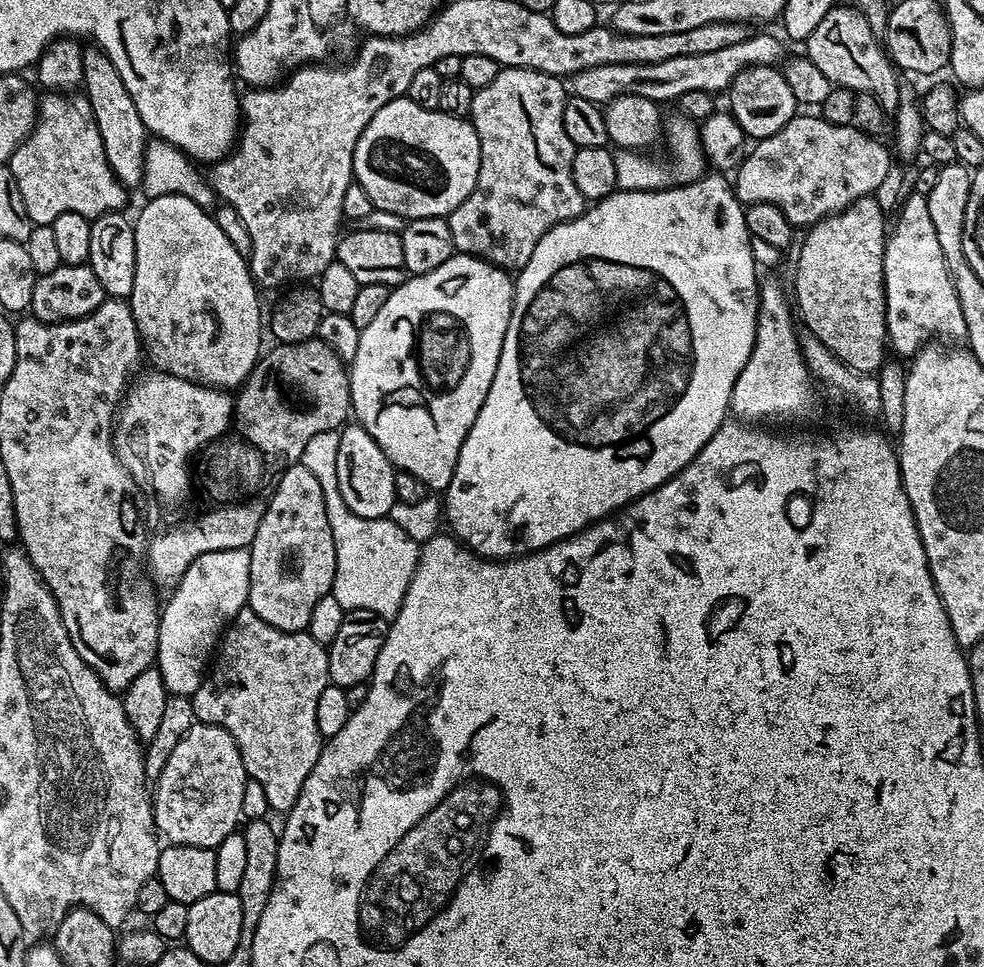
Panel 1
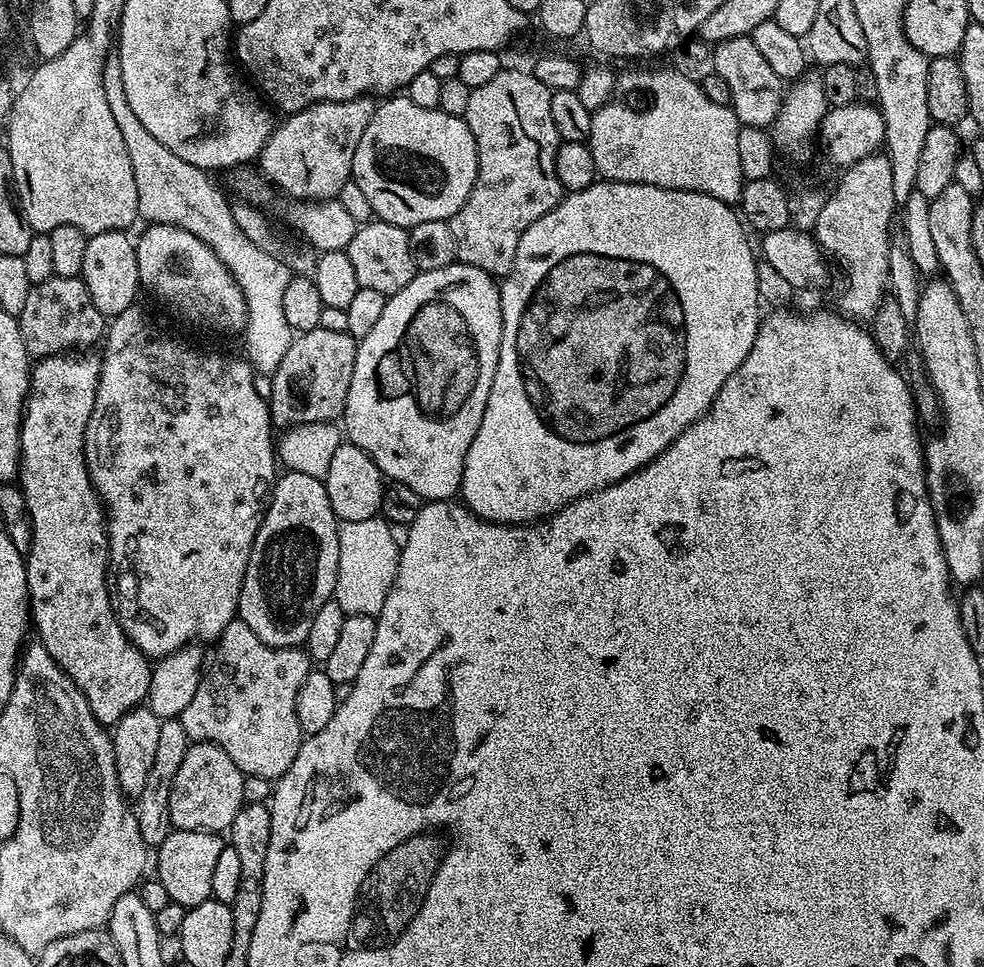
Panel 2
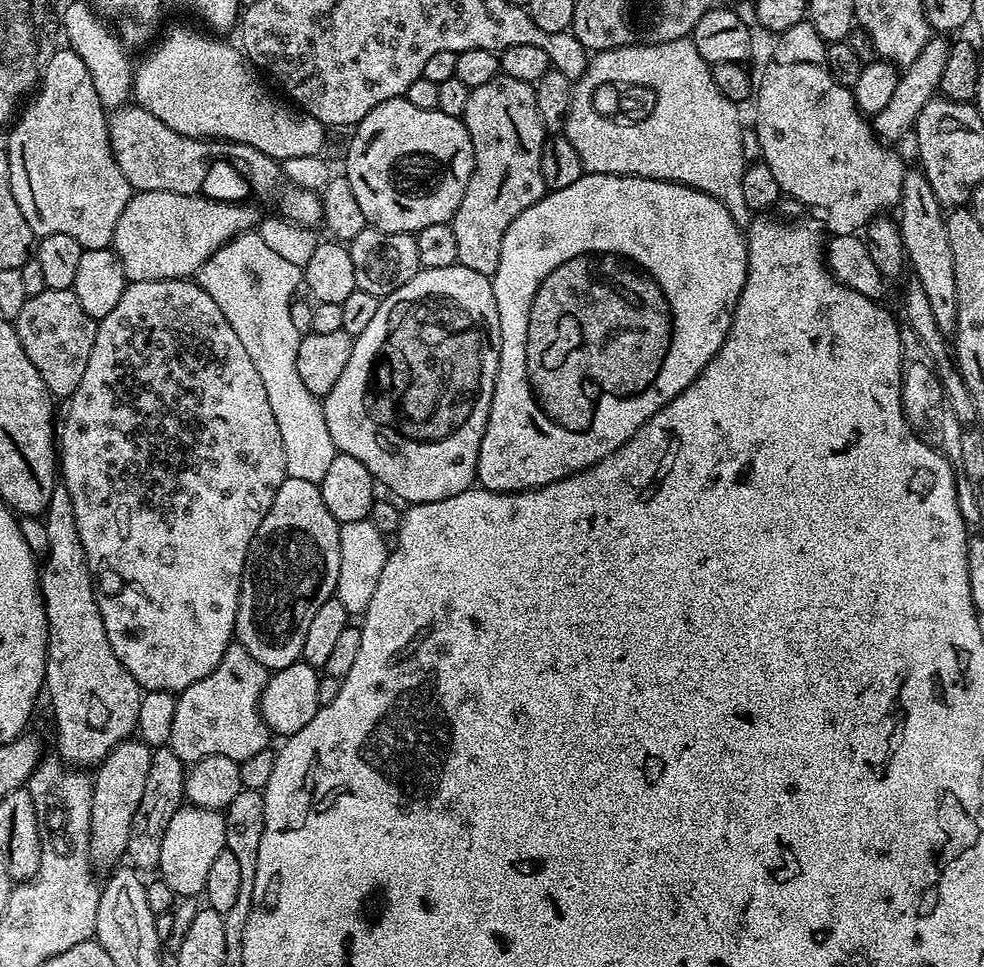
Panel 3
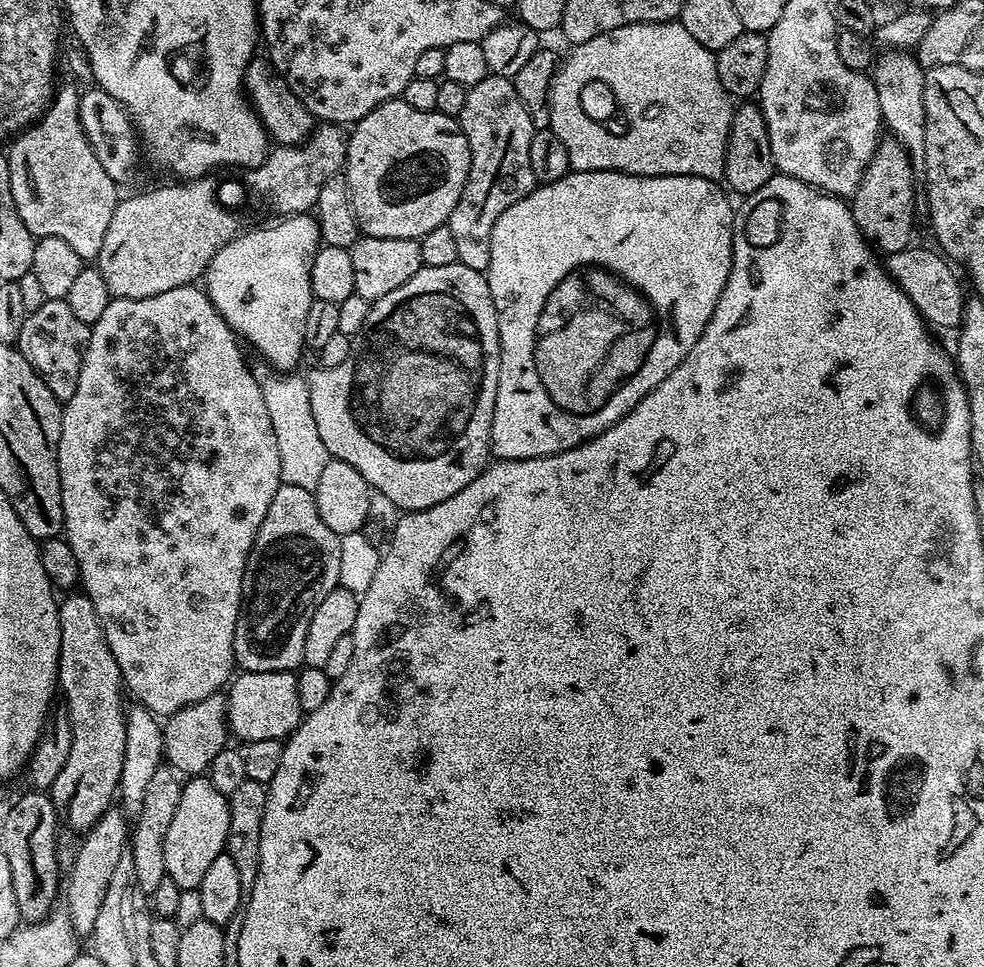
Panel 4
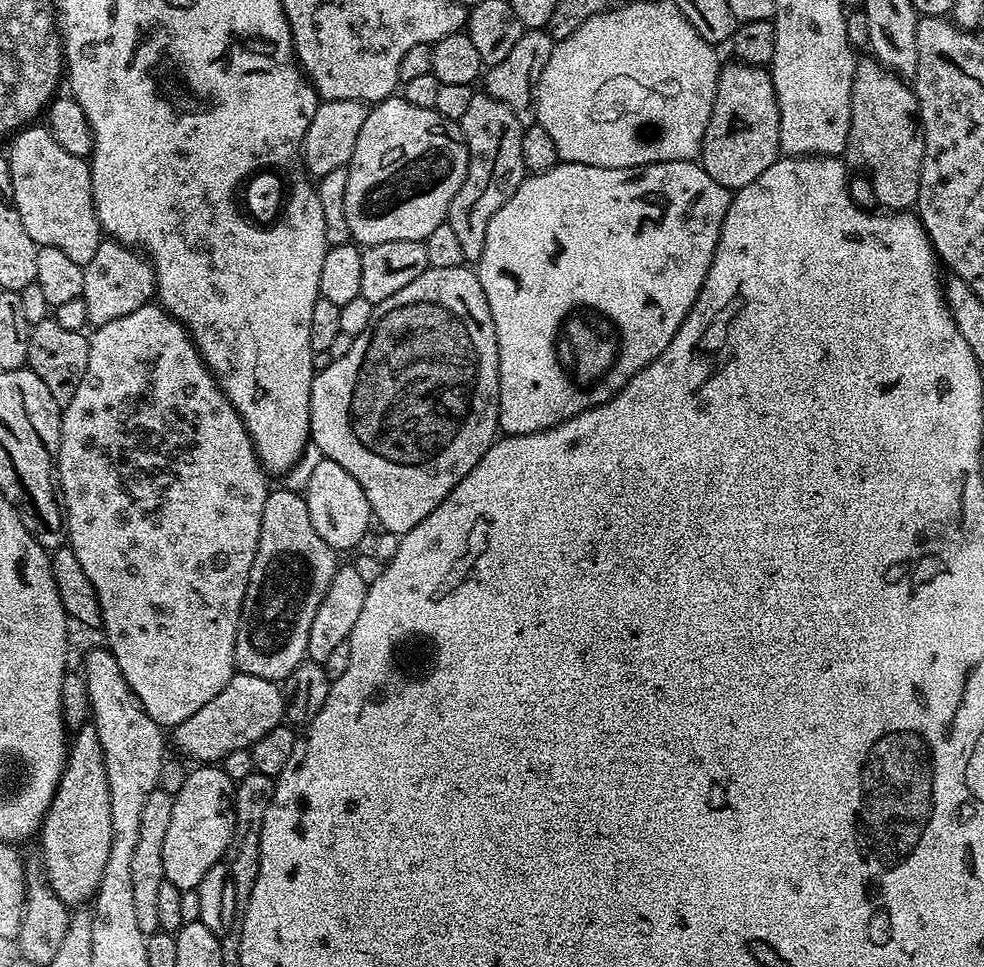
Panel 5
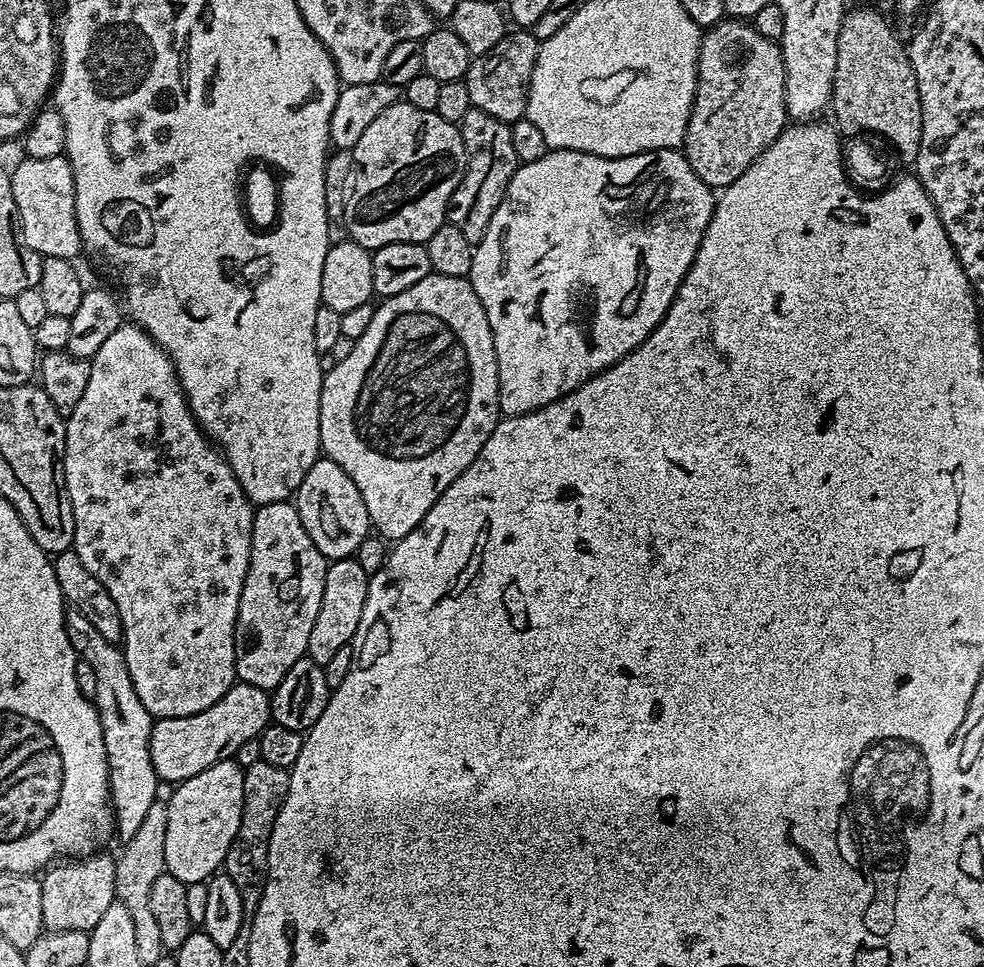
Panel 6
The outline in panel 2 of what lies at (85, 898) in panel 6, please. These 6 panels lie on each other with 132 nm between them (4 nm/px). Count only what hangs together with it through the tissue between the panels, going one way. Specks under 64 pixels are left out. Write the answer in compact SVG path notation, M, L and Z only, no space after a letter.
M80 350L75 354L63 356L45 356L37 359L30 368L28 381L28 395L24 401L24 415L20 418L20 474L18 483L24 492L26 510L32 527L32 541L30 550L26 554L28 565L28 602L30 605L30 620L37 632L38 643L46 646L50 658L58 662L58 666L72 681L82 690L86 702L90 702L90 710L94 718L105 726L114 726L130 710L141 707L148 699L153 665L149 657L143 656L130 642L130 638L122 630L118 618L112 609L112 603L108 597L108 530L106 527L106 509L96 493L96 487L88 473L88 467L84 461L84 435L86 426L90 422L90 414L94 410L94 398L98 394L98 378L100 377L100 356L92 350Z

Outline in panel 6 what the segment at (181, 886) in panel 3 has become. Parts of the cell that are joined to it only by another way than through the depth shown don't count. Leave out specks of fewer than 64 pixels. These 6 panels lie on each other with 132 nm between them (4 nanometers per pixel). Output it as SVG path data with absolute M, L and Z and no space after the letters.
M235 759L220 760L202 770L202 774L194 774L194 778L175 785L171 792L172 797L166 800L165 869L186 885L205 883L221 871L230 842L238 834L244 801L244 769Z

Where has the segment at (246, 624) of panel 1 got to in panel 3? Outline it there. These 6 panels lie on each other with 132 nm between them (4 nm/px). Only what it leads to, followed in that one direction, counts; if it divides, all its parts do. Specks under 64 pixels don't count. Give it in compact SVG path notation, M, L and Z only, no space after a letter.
M229 644L222 662L194 686L186 686L176 697L173 725L167 747L178 754L185 765L197 764L202 758L221 756L234 761L245 760L269 747L270 729L260 713L260 704L270 672L239 644Z

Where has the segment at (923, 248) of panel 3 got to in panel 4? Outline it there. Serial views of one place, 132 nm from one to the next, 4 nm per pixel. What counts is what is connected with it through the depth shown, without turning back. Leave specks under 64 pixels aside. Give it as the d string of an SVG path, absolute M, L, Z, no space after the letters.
M888 50L885 56L877 55L870 75L878 90L878 106L883 127L890 131L891 139L896 140L906 150L912 169L923 173L926 158L926 106L924 105L924 74L926 69L917 62L915 55L908 50Z

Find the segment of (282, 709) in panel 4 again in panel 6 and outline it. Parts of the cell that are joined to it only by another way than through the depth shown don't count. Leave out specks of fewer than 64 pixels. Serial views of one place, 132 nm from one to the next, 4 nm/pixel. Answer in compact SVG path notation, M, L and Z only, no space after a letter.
M235 683L214 706L186 718L157 719L150 734L150 762L154 764L157 781L175 786L202 774L220 760L235 757L238 746L257 739L260 731L272 720L272 702L269 693L258 686Z

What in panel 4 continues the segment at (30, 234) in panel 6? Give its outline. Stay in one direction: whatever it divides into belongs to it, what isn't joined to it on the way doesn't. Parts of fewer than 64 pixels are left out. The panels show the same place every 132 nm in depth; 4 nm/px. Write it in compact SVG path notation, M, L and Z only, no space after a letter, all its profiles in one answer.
M64 88L55 93L44 113L31 126L23 129L11 141L12 149L6 152L10 166L10 190L14 194L14 206L26 222L26 230L39 238L62 238L86 262L95 261L98 250L102 250L102 242L106 239L106 229L110 226L110 218L114 214L114 206L118 199L116 181L102 170L102 162L98 162L98 154L90 146L86 134L82 130L82 122L78 116L80 92L77 89Z

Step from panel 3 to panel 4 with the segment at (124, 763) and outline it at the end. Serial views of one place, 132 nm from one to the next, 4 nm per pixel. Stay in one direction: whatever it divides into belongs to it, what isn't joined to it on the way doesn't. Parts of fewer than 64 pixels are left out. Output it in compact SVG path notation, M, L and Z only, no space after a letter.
M109 810L98 818L93 828L83 833L80 849L72 860L72 869L66 872L66 887L62 892L62 900L65 900L66 911L72 929L77 937L91 937L94 930L94 922L98 922L98 913L102 911L102 901L106 898L106 890L110 887L110 877L118 867L118 858L130 842L130 820L123 811Z

